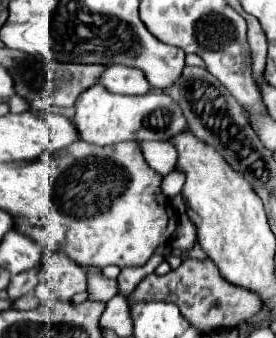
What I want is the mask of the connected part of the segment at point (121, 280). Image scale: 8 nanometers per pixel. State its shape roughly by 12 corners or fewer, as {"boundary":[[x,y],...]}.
{"boundary":[[154,254],[144,266],[122,268],[118,294],[130,298],[136,284],[158,268],[164,256]]}

